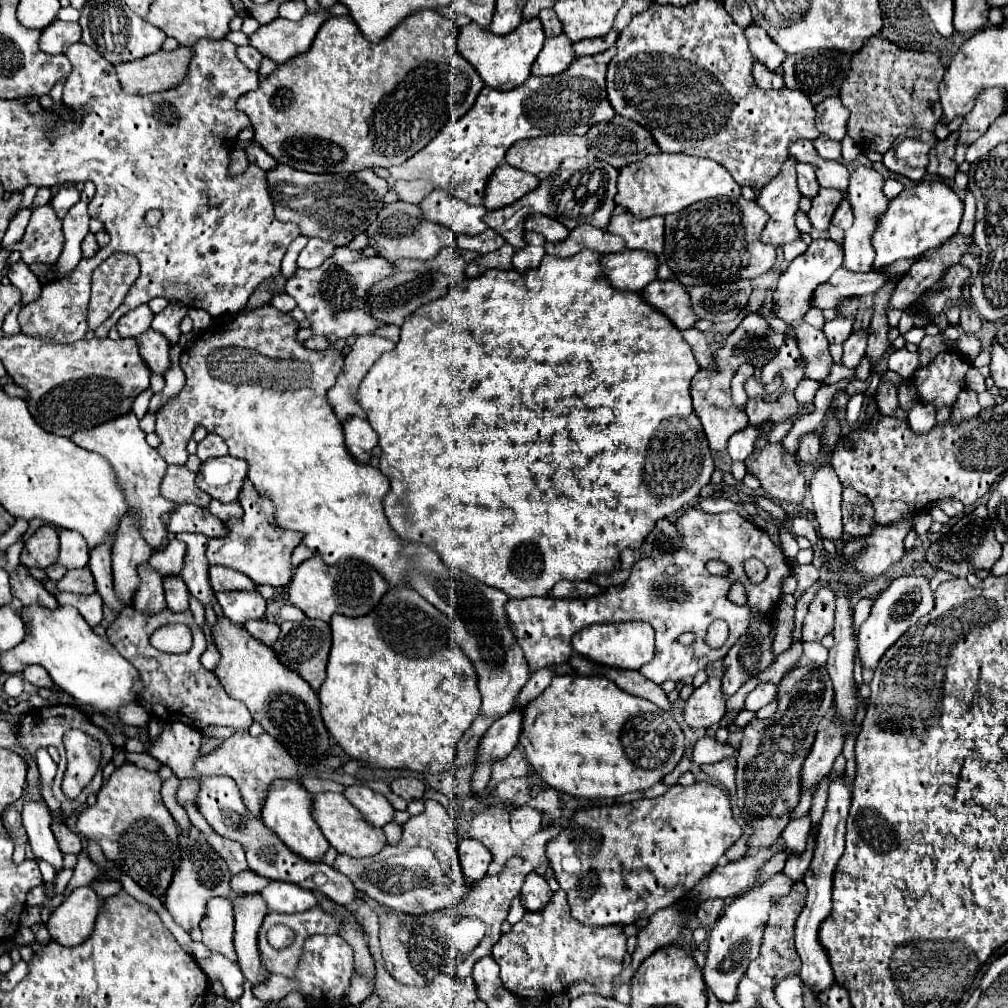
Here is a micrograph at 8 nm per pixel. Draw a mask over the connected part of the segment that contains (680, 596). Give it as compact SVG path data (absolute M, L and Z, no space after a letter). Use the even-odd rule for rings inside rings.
M695 506L687 508L679 518L677 518L677 528L679 532L685 536L687 544L675 552L669 552L669 554L663 554L659 558L641 558L639 562L635 562L633 570L631 570L631 576L625 584L621 586L613 586L609 588L605 594L597 596L597 598L569 598L569 600L559 600L559 598L553 598L553 596L545 596L545 598L523 598L523 600L509 600L505 604L505 614L507 614L507 626L513 630L513 636L515 640L519 642L523 654L525 654L525 660L529 664L529 670L535 672L535 670L541 670L541 668L547 668L547 666L555 666L555 664L565 664L569 662L569 656L573 652L571 648L571 636L577 632L577 630L583 630L585 626L591 626L591 624L605 624L605 622L629 622L629 620L641 620L641 622L649 622L655 630L655 658L645 664L639 672L653 680L655 684L663 684L665 680L683 680L685 676L695 676L699 670L707 668L709 664L709 658L711 662L715 660L723 660L729 646L733 646L747 630L749 626L749 610L759 610L761 614L765 612L771 612L773 606L779 602L781 598L781 588L779 588L779 582L781 578L785 578L791 568L789 568L789 562L787 558L783 556L783 552L771 542L771 538L755 528L751 522L747 522L741 514L737 512L721 512L721 514L707 514ZM749 558L759 558L765 566L767 566L767 578L759 584L759 586L753 586L747 576L745 576L745 570L743 570L743 562L749 560ZM707 560L723 560L731 566L731 572L727 578L721 578L721 576L711 576L707 574L705 570L705 562ZM735 582L741 582L745 586L745 592L747 592L747 604L745 606L737 606L733 604L727 596L729 596L729 588L735 584ZM713 620L725 620L729 624L729 638L727 642L713 650L707 646L705 642L705 634L707 634L707 628ZM683 632L695 632L697 634L697 640L693 646L683 646L677 642L679 634Z

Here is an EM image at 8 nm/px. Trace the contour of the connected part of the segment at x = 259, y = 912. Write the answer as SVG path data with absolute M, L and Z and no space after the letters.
M245 894L233 900L235 906L235 952L243 976L251 986L265 982L271 974L265 970L259 954L259 928L267 916L261 894Z

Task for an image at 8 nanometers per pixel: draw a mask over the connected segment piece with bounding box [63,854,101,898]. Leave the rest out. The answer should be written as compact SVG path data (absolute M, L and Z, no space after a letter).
M79 854L79 862L77 862L77 868L75 868L75 872L73 872L73 878L71 878L71 882L67 884L67 890L65 890L65 894L63 894L63 898L67 898L77 886L85 886L85 884L91 884L97 876L101 874L101 868L97 866L97 864L93 864L87 856L83 856L83 854Z

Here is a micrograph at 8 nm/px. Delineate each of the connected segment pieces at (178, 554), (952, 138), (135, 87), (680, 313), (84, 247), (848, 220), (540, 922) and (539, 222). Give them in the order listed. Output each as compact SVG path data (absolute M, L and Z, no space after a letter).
M173 538L167 542L165 548L153 552L153 556L149 558L149 566L157 570L163 578L179 576L183 570L183 562L185 562L185 550L187 546L179 542L177 538Z
M953 132L945 140L937 142L937 146L929 152L929 166L927 166L929 174L939 174L939 176L945 176L945 178L955 176L957 164L953 160L953 154L955 154L957 138L959 138L959 134Z
M179 46L171 52L159 50L137 62L115 64L119 84L129 94L151 94L177 86L189 66L193 50Z
M653 280L649 286L645 286L641 296L647 304L665 314L679 330L691 328L697 320L691 310L689 294L677 280Z
M88 232L88 234L85 236L84 240L81 243L82 256L84 258L95 255L100 249L96 239L94 238L95 235L91 232Z
M845 196L845 202L841 202L841 206L837 206L835 214L833 214L833 224L847 230L853 224L853 206L849 206L849 198Z
M557 890L549 904L539 912L525 912L525 916L511 926L493 946L493 958L499 964L499 978L503 986L519 998L537 998L541 1002L563 994L573 982L587 982L595 986L603 998L613 998L613 982L623 972L623 956L627 952L627 938L621 926L581 926L573 922L563 890Z
M533 214L525 220L525 230L533 230L545 236L547 242L563 242L569 236L569 230L557 222L555 218L543 216L543 214Z

